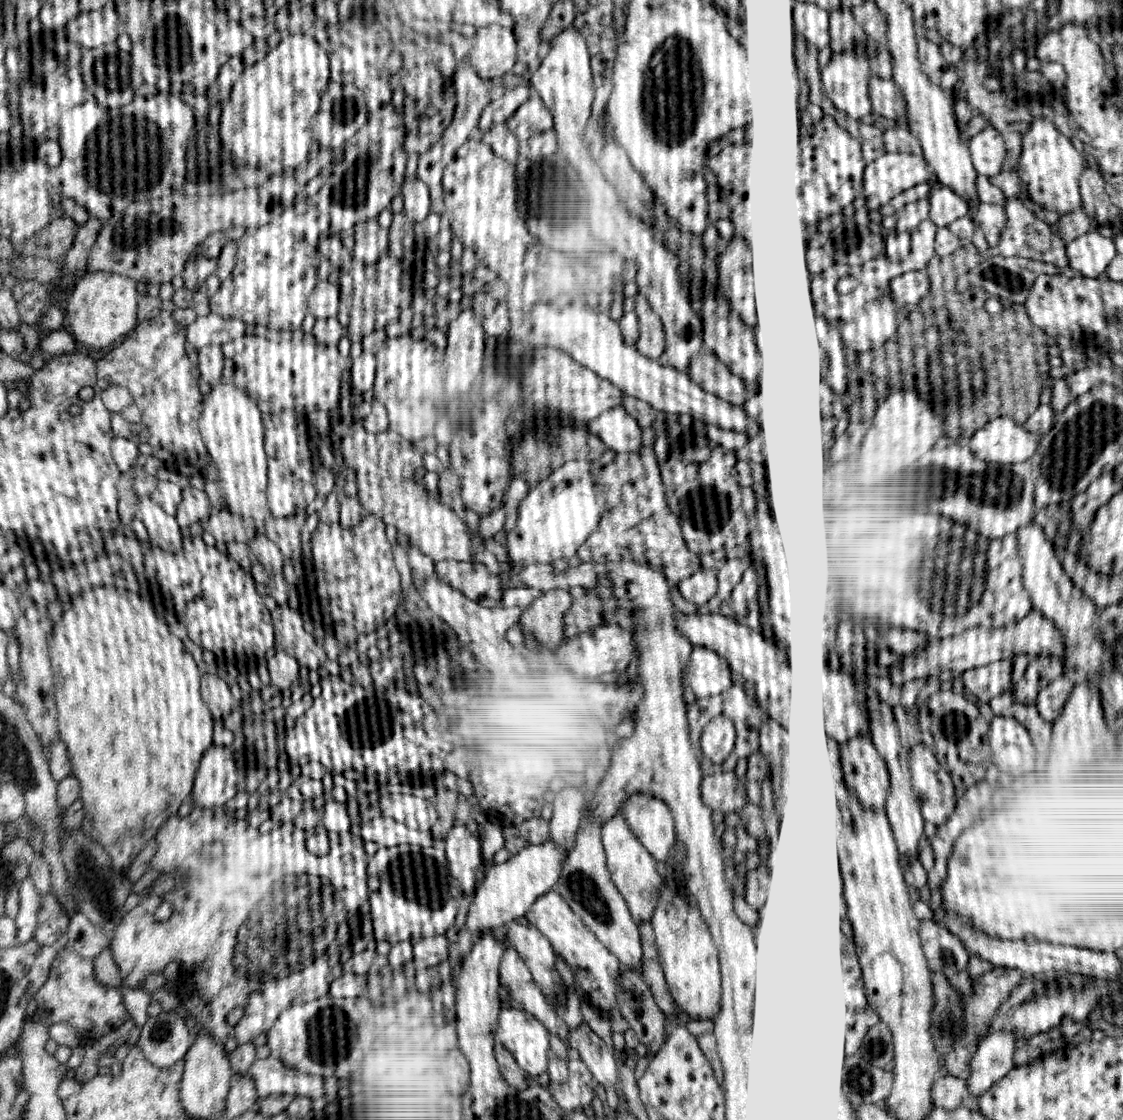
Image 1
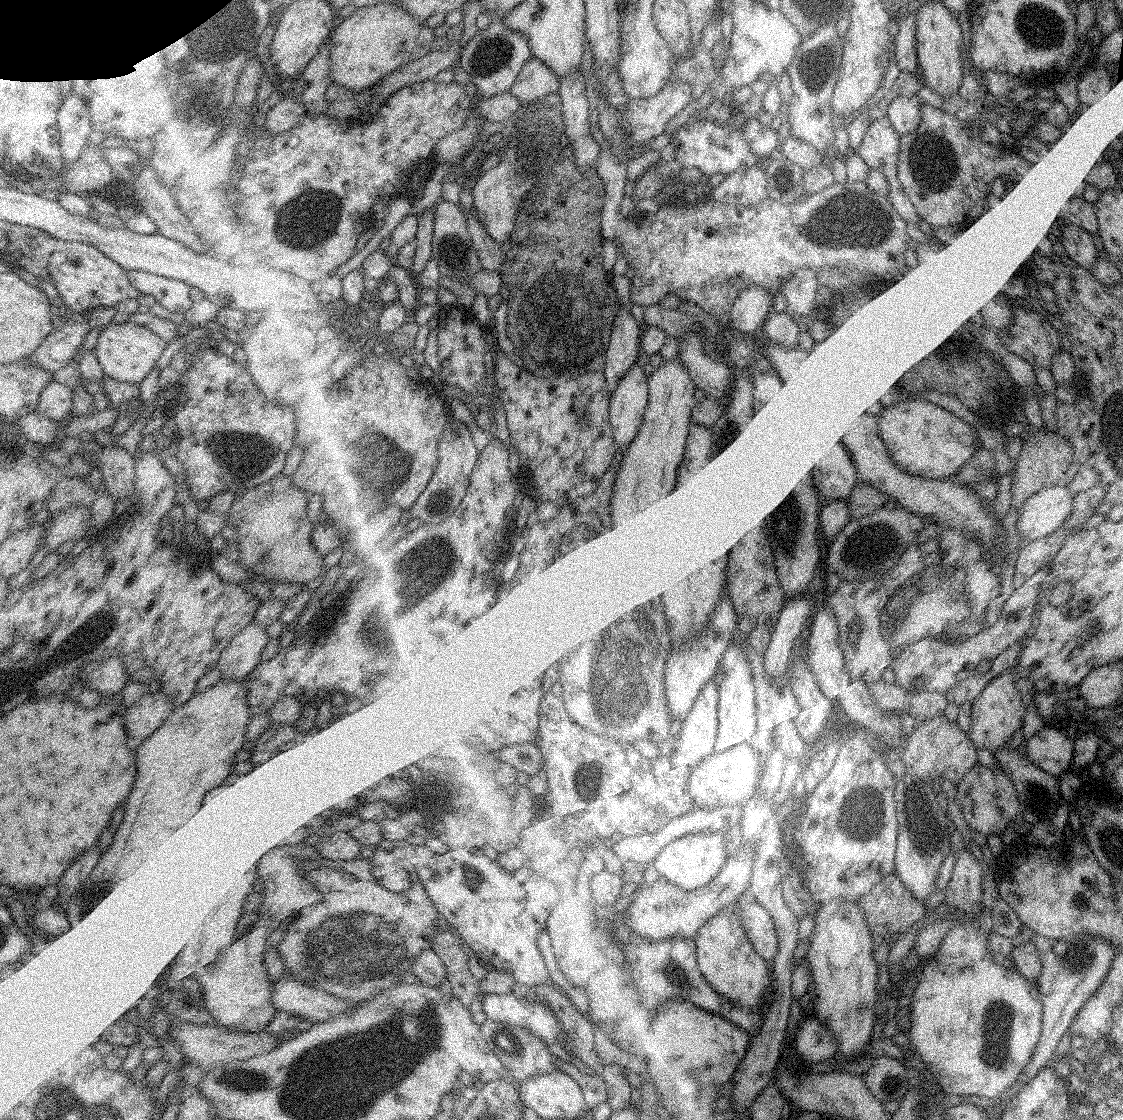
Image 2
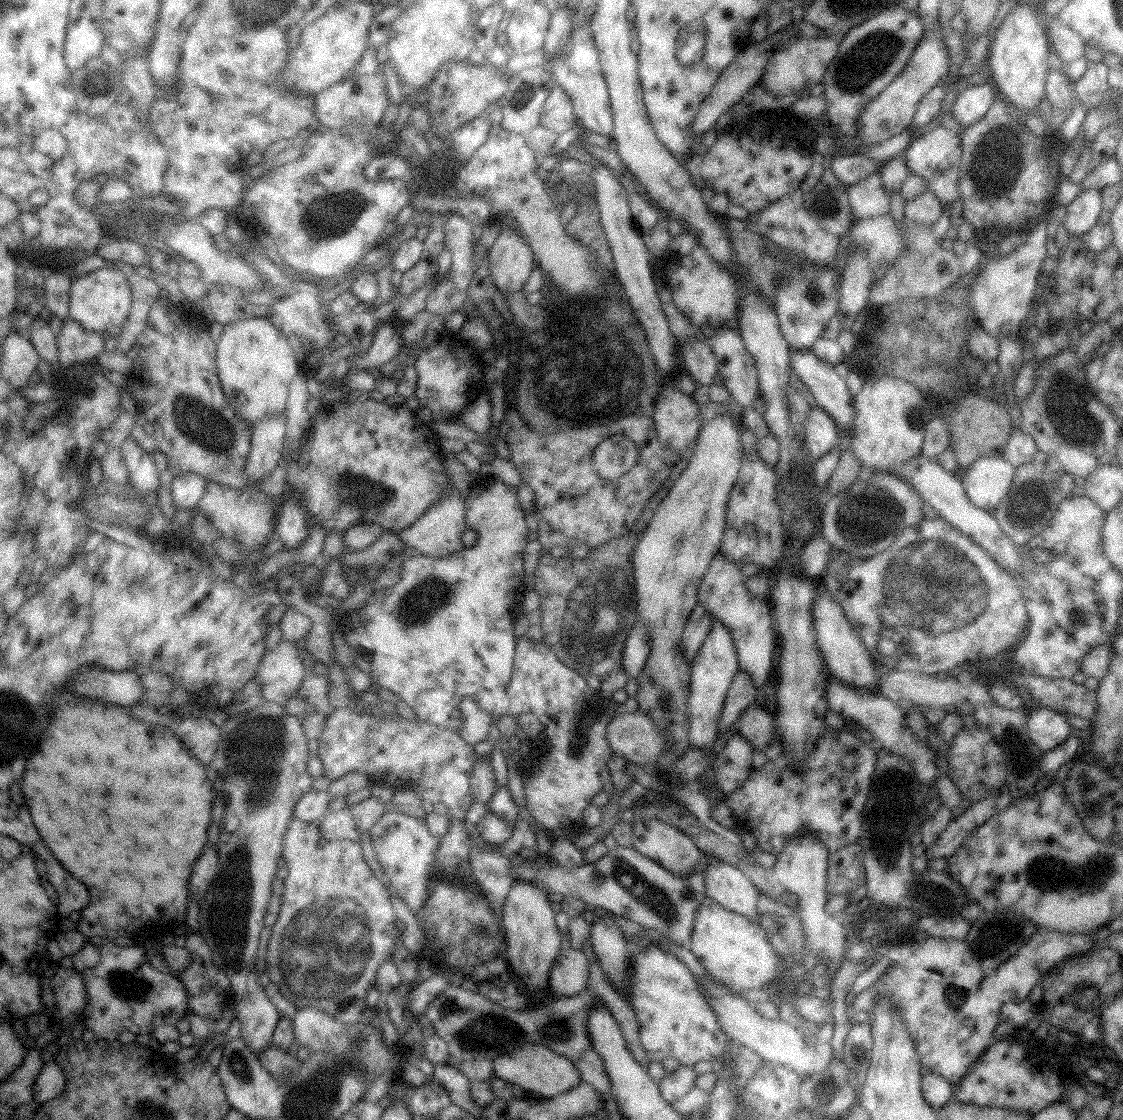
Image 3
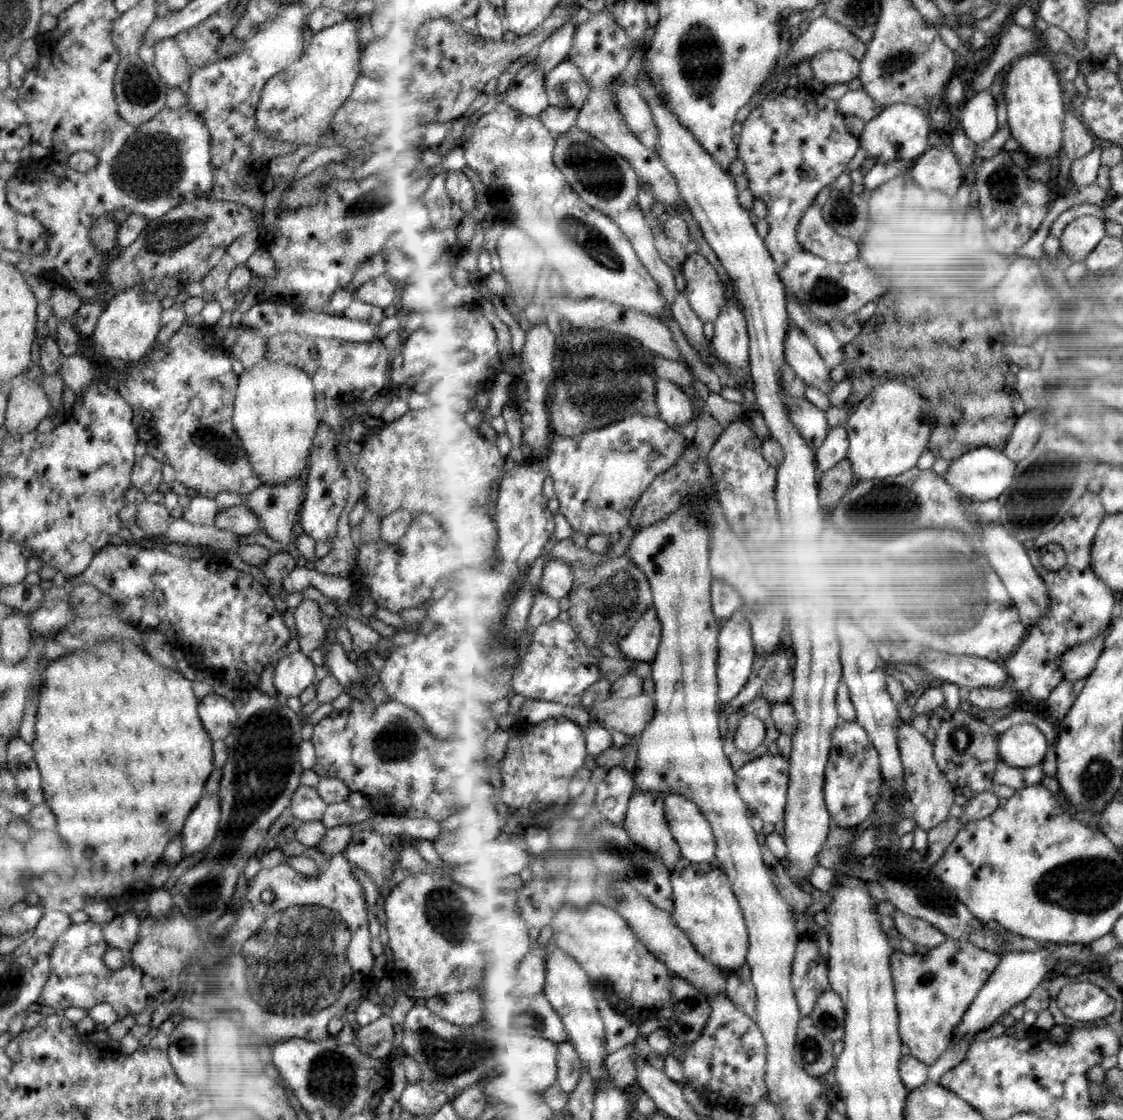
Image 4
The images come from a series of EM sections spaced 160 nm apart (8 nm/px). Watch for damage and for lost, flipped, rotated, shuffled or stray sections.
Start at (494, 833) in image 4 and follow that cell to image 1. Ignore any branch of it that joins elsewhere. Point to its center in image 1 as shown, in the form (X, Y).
(464, 851)

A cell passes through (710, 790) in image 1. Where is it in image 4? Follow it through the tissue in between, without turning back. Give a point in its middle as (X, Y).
(763, 783)

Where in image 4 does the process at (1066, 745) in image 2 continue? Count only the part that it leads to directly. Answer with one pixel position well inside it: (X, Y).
(1023, 746)

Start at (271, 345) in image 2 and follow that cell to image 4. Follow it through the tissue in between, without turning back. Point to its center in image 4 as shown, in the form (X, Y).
(276, 407)

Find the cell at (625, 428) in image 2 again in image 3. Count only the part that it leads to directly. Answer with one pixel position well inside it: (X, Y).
(676, 415)

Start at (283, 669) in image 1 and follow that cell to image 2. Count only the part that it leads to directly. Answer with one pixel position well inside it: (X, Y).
(243, 654)

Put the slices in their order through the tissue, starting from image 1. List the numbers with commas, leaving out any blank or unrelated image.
1, 4, 3, 2

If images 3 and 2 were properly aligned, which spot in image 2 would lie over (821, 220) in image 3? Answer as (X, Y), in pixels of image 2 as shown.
(779, 200)

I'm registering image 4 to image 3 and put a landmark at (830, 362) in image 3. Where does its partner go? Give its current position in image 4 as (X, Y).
(838, 362)

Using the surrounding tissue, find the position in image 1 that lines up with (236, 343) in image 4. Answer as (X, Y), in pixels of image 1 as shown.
(199, 339)

